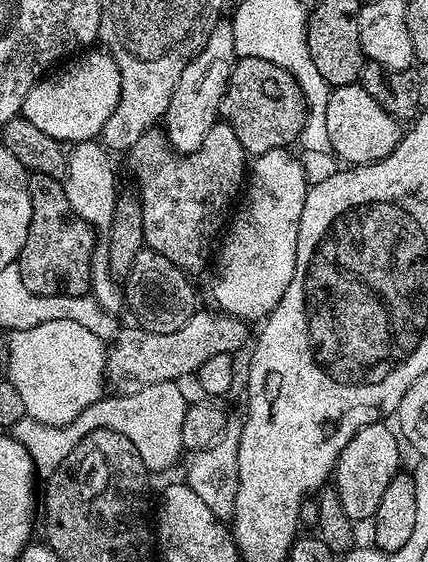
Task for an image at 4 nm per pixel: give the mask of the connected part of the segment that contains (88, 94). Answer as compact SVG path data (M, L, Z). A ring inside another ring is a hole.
M91 47L72 56L59 68L44 76L31 88L29 95L25 95L22 117L58 141L74 143L98 138L105 127L105 119L113 115L113 107L117 107L121 95L121 71L117 63L102 48Z

